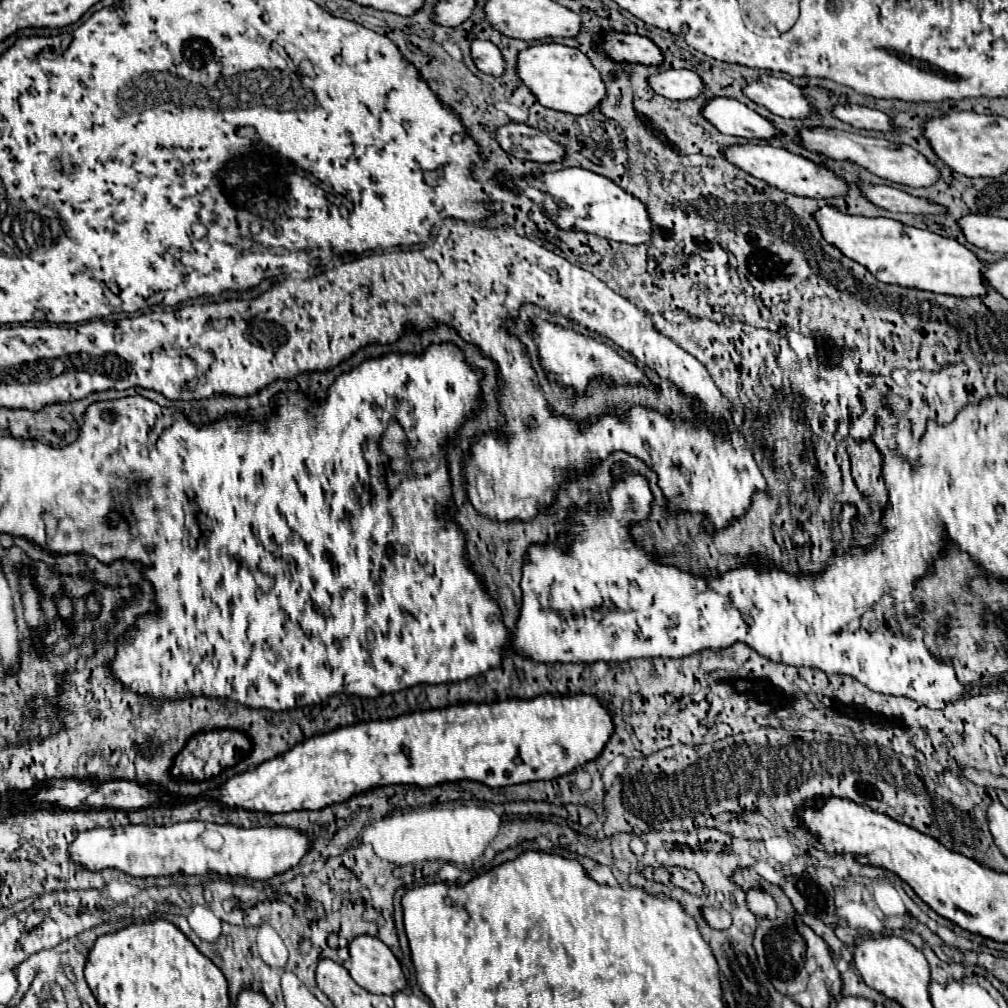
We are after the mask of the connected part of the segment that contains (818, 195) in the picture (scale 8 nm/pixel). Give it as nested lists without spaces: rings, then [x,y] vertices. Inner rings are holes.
[[[733,145],[725,149],[725,157],[741,167],[743,171],[751,173],[753,177],[785,191],[791,195],[799,197],[811,197],[811,199],[829,199],[829,197],[839,197],[847,195],[849,185],[839,177],[837,173],[829,171],[823,165],[813,163],[811,159],[805,159],[803,155],[795,155],[783,147],[771,147],[771,145]]]

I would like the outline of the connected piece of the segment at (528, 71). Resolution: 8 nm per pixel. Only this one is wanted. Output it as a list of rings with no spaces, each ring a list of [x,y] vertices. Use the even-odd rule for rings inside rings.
[[[539,43],[519,51],[517,57],[517,73],[523,83],[537,95],[539,103],[557,111],[587,115],[593,111],[605,97],[605,83],[599,71],[593,67],[589,57],[579,49],[559,45],[559,43]]]

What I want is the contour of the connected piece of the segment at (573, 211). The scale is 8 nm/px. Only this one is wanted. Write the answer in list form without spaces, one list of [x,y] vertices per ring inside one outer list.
[[[561,169],[555,173],[545,173],[539,179],[523,179],[523,187],[519,187],[531,201],[535,201],[539,207],[543,207],[545,215],[549,215],[561,229],[579,229],[585,233],[595,233],[605,239],[621,241],[621,243],[631,243],[631,245],[641,245],[651,241],[653,225],[647,213],[647,207],[643,201],[639,201],[635,195],[613,183],[609,177],[591,173],[587,169]]]

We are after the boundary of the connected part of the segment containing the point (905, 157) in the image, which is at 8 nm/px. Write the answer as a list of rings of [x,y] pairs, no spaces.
[[[815,127],[815,129],[803,129],[801,131],[801,141],[807,145],[809,151],[825,153],[833,159],[849,159],[871,173],[889,179],[893,183],[909,185],[909,187],[929,187],[939,179],[939,169],[925,159],[917,149],[909,145],[897,145],[887,139],[875,139],[875,137],[863,137],[847,131],[837,131],[837,129],[827,129],[827,127]]]

